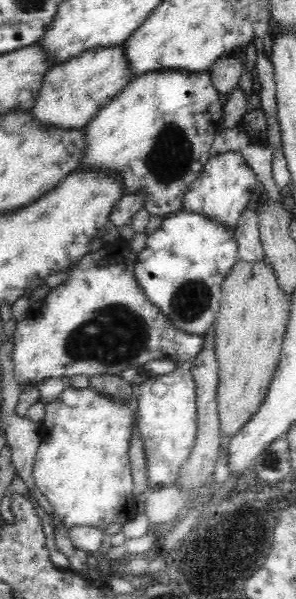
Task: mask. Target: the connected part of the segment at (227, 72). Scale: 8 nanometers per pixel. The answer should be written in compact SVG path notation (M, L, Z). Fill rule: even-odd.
M225 55L216 59L215 64L207 71L210 74L219 96L225 98L225 96L229 96L231 90L238 85L243 70L244 68L241 68L239 55Z

